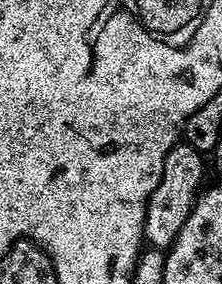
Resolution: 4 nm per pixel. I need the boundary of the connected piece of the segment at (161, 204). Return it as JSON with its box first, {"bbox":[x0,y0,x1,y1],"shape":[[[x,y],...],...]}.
{"bbox":[144,141,205,249],"shape":[[[183,141],[170,149],[162,169],[162,181],[158,181],[158,189],[154,189],[154,193],[148,198],[148,212],[144,222],[144,237],[148,247],[161,249],[171,247],[182,225],[186,225],[186,217],[190,217],[192,206],[196,204],[198,192],[201,190],[200,182],[204,179],[204,159],[205,156],[201,152],[194,150],[189,143]]]}

